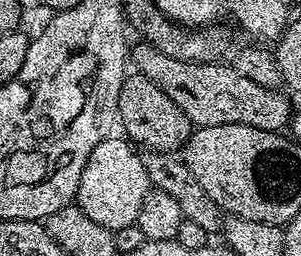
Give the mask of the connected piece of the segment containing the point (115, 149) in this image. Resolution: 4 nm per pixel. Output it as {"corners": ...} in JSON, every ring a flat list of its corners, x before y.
{"corners":[[111,135,92,150,88,163,84,163,76,204,88,219,100,223,100,227,118,230,137,222,140,205,151,187,142,153,125,136]]}

